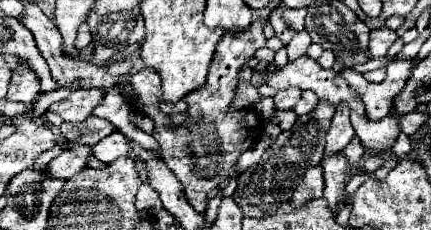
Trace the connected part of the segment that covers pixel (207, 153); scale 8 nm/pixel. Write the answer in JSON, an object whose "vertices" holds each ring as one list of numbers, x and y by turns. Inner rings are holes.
{"vertices":[[267,19,251,23,243,31,227,31,223,39,217,45,217,51,213,55,209,75,207,75,207,87,201,87,193,93,189,93,189,109,187,109,187,121,177,131,167,131,163,125,167,125,167,117,159,113,159,101,163,101,161,93,161,77,153,69,141,69,131,77,131,85,135,87,135,109,139,112,155,112,151,117,157,123,157,131,153,133,155,141,161,147,161,159,165,165,175,173,175,177,183,183,187,201,203,213,207,209,207,193,219,185,221,179,237,177,233,165,237,157,251,149,253,143,263,133,263,119,253,109,241,109,241,111,229,111,229,105,235,95,237,87,237,73,241,71,241,65,245,65,253,53,263,47,263,25]]}

